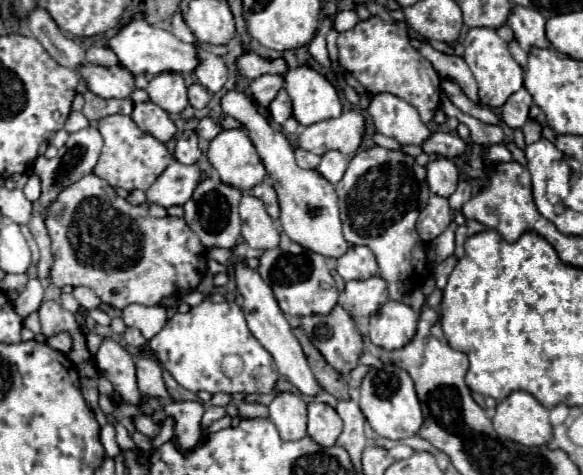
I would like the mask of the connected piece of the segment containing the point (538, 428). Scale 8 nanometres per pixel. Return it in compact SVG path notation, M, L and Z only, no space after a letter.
M514 391L498 401L492 423L498 435L526 447L548 445L552 439L548 409L526 391Z

